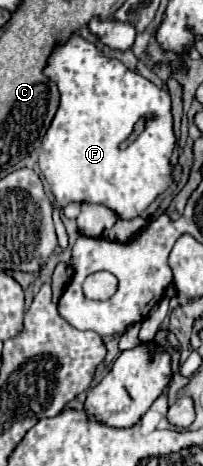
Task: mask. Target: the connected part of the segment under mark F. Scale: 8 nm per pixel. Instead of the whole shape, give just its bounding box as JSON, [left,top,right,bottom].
[40,34,176,218]

